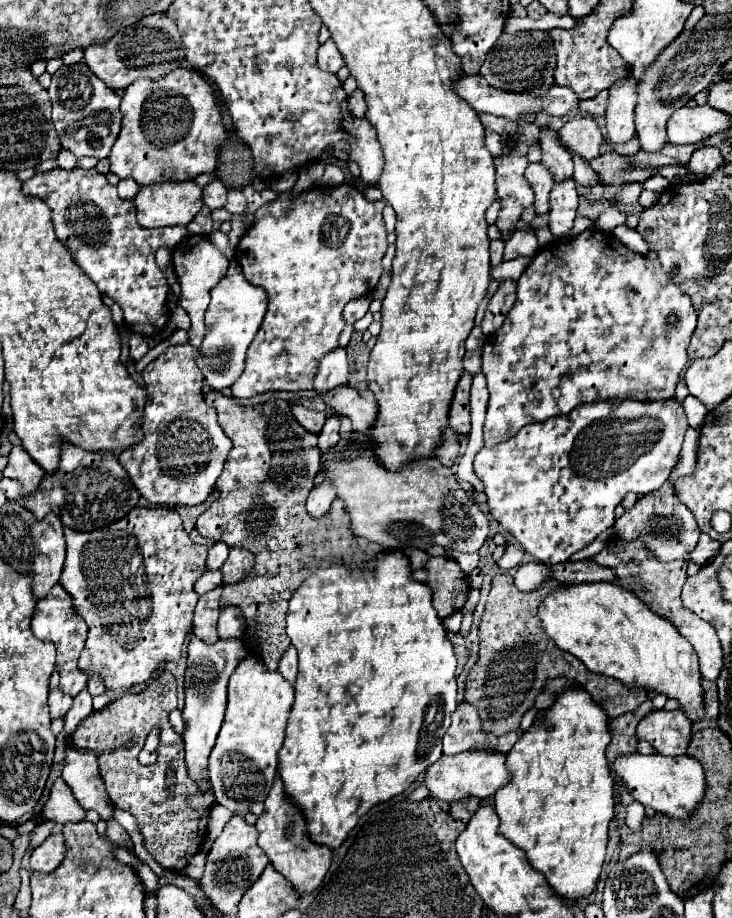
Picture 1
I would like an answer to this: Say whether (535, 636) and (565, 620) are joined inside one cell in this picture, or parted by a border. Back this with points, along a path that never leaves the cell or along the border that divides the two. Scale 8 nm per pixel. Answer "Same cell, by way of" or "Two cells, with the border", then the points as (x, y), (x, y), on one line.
Two cells, with the border (561, 584), (539, 607), (539, 619), (543, 624), (544, 630), (558, 648), (576, 656), (590, 672), (609, 676), (609, 679), (617, 681)

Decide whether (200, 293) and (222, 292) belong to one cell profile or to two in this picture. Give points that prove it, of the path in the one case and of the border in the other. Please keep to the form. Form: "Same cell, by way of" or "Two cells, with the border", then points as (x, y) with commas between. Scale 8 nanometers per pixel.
Two cells, with the border (199, 348), (207, 332), (205, 313), (211, 300), (210, 292), (226, 276), (230, 260)

